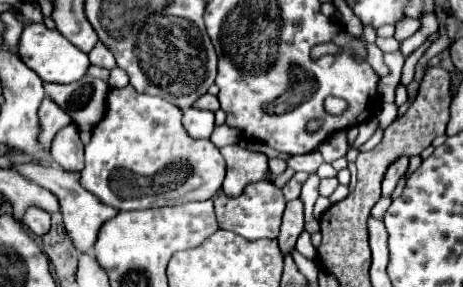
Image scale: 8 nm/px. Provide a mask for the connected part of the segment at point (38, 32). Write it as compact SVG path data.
M33 23L23 29L21 43L19 43L19 55L25 61L27 67L31 67L45 83L73 83L87 75L87 69L91 65L89 57L71 41L67 41L59 31L49 31L45 23Z

